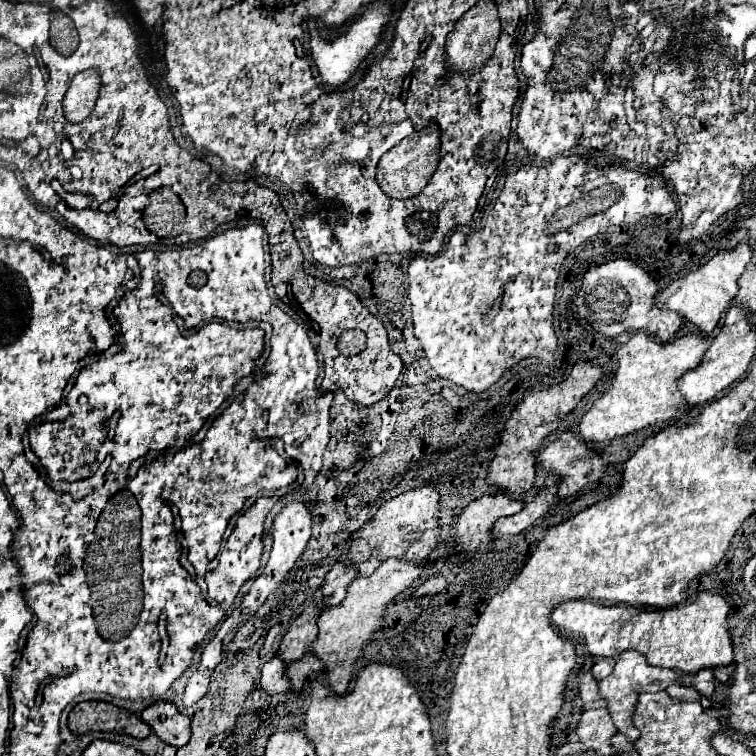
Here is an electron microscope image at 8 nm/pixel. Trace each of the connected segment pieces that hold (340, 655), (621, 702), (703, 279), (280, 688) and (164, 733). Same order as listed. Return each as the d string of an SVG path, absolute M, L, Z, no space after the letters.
M388 558L374 574L356 578L348 588L348 598L340 606L322 610L318 618L320 634L318 640L312 644L312 652L326 664L328 680L336 694L346 694L354 674L356 660L360 658L364 646L370 642L372 634L382 628L386 606L394 602L404 590L408 590L414 584L414 580L420 578L422 568L424 562L416 562L416 560L404 562L404 560Z
M628 650L628 652L622 652L618 656L614 672L608 678L600 680L600 692L602 692L602 698L608 700L608 710L612 714L612 722L618 728L618 732L626 734L634 742L640 736L640 730L632 724L632 716L634 716L638 694L640 692L660 692L660 690L666 690L672 684L682 684L680 672L658 668L658 666L650 666L644 654Z
M744 238L736 248L722 250L696 272L690 272L688 276L680 278L680 280L672 282L668 288L660 290L656 296L656 306L680 312L686 320L696 324L704 334L710 334L718 326L726 306L730 306L734 296L738 294L738 278L742 276L750 258L752 258L752 248L750 248L748 240Z
M272 658L270 662L264 664L260 684L270 694L286 692L290 688L290 682L286 680L286 664L282 658Z
M156 702L142 712L142 720L154 730L154 734L170 744L184 746L190 740L190 720L182 716L172 702Z

